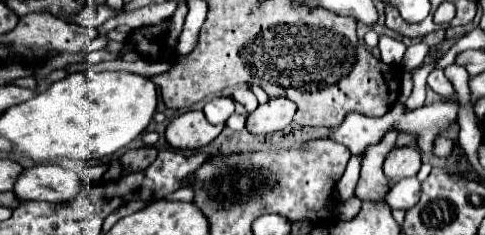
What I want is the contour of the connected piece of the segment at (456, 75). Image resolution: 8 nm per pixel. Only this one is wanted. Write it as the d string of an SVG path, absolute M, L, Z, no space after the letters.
M451 64L451 66L447 66L447 68L445 68L445 76L447 76L447 80L453 84L455 92L459 94L459 100L469 98L469 90L467 90L469 74L467 74L467 70L465 70L463 66L459 66L459 64Z

